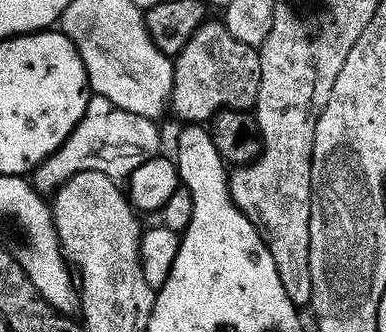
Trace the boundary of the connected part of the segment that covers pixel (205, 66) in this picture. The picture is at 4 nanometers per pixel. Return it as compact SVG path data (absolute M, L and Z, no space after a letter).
M206 20L191 35L187 47L178 53L173 66L171 109L185 123L205 123L223 109L249 111L259 95L259 52L254 46L239 43L220 20Z

